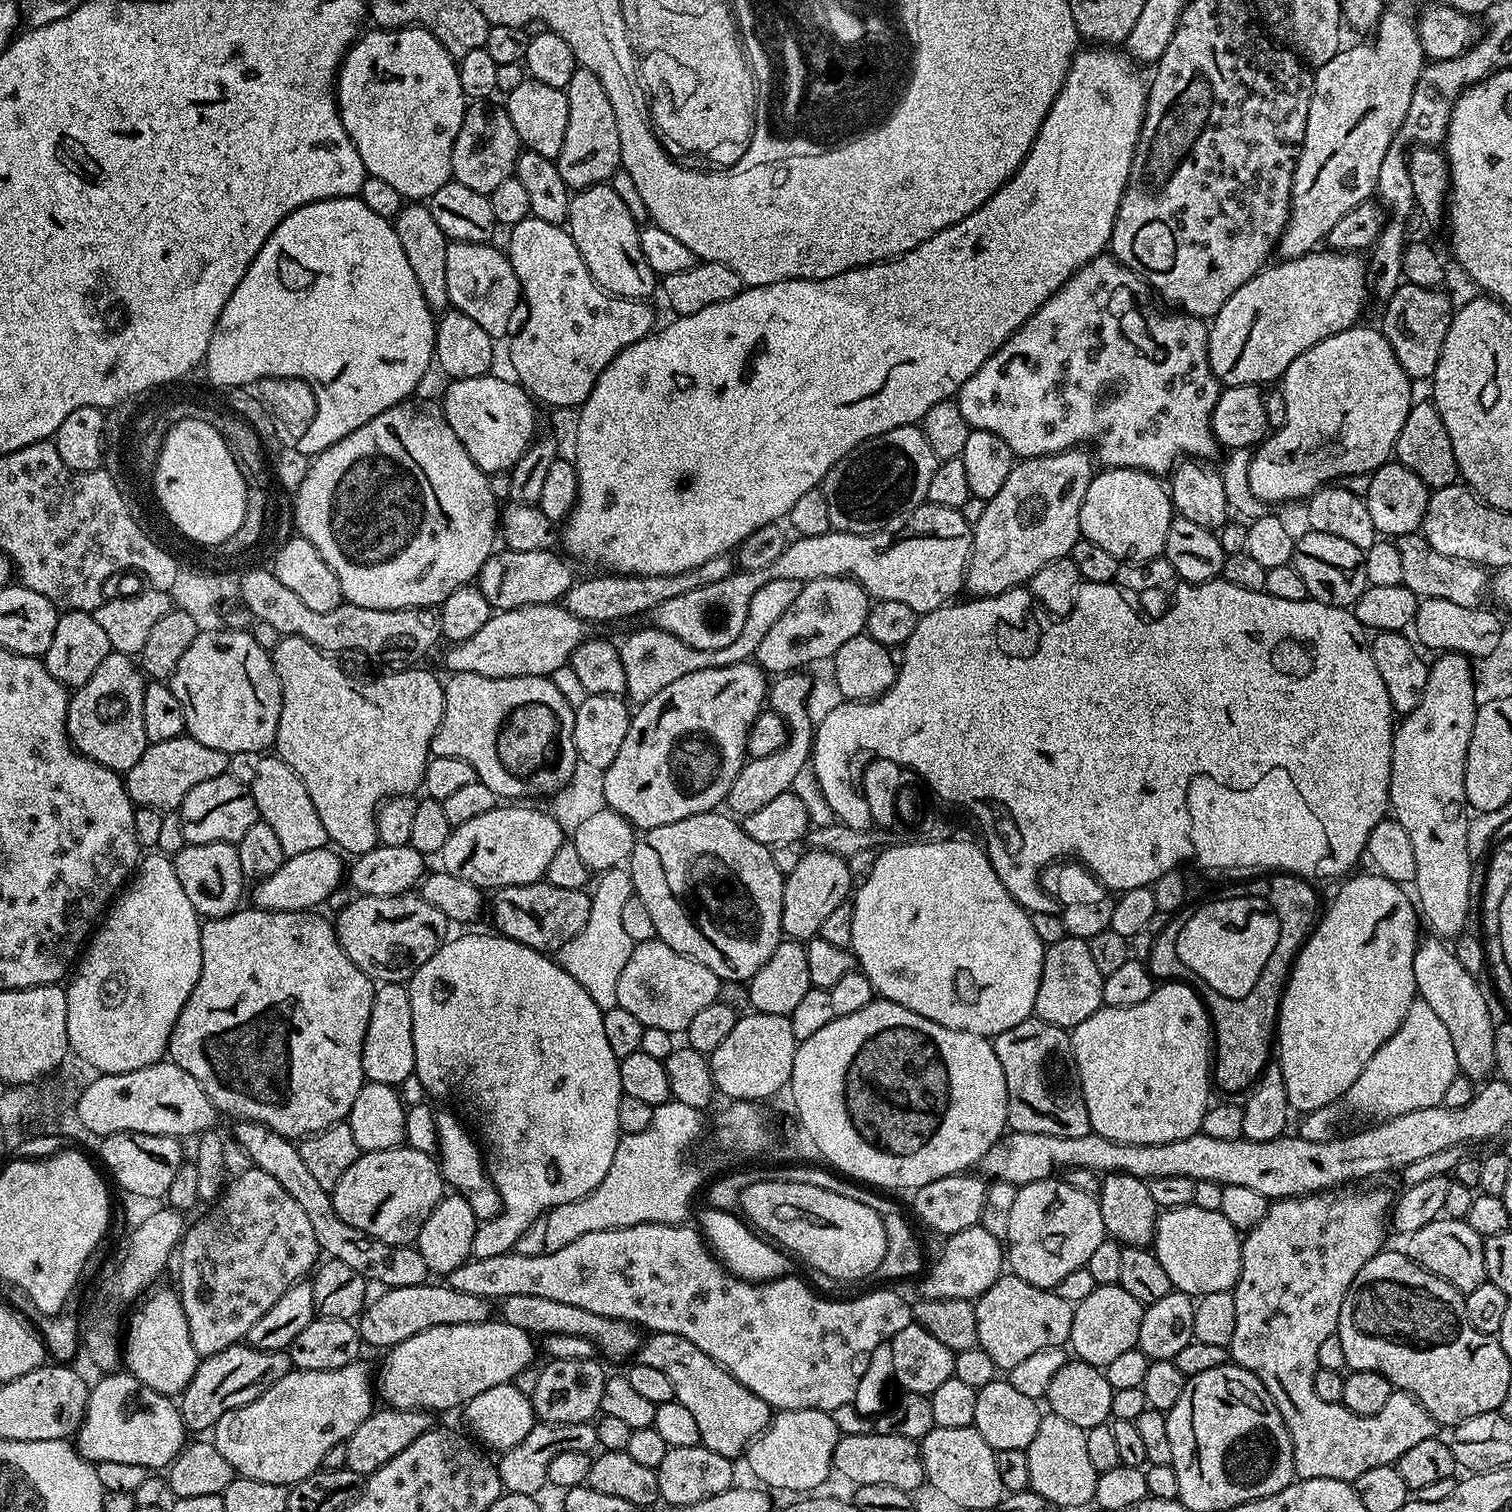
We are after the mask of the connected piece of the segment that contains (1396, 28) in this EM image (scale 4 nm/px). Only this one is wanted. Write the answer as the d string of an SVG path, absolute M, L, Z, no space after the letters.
M1385 7L1372 38L1369 44L1361 42L1350 50L1336 52L1330 62L1315 69L1304 146L1296 159L1294 170L1288 227L1281 234L1278 245L1279 255L1285 260L1296 260L1319 249L1327 241L1331 228L1345 214L1350 214L1354 206L1376 192L1376 179L1378 170L1382 170L1382 158L1386 158L1390 142L1394 142L1400 133L1406 110L1410 110L1410 98L1414 95L1414 86L1418 86L1418 74L1422 74L1426 63L1414 16L1400 8Z

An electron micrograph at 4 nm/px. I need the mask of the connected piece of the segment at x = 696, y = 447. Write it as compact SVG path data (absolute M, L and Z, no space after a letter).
M1088 46L1085 52L1084 49L1077 51L1076 55L1072 57L1072 65L1068 68L1062 90L1058 94L1058 98L1054 98L1054 102L1034 138L1032 149L1026 154L1024 161L1020 163L1020 169L988 201L982 206L978 206L978 210L974 210L966 218L954 222L946 230L926 238L926 242L914 246L914 250L910 250L906 255L878 264L863 264L861 268L851 268L842 274L834 274L825 280L783 280L777 284L767 284L757 288L748 286L741 290L737 296L730 298L730 302L714 302L714 306L705 306L702 310L698 310L698 314L676 316L673 319L673 324L666 325L661 332L659 330L653 331L651 334L642 337L638 342L623 348L614 358L614 362L610 362L610 366L606 366L606 370L602 370L602 374L598 374L598 382L594 382L594 390L590 390L590 394L578 409L580 417L576 420L576 456L574 455L576 481L578 482L576 505L572 507L572 511L568 513L562 524L562 527L564 527L562 544L568 547L569 553L567 552L567 555L569 557L577 556L578 559L585 560L588 564L601 564L604 567L601 569L622 576L669 576L686 570L694 570L698 566L702 566L702 562L707 562L718 554L723 552L731 553L736 550L750 534L754 534L756 528L764 527L767 524L775 525L777 522L783 521L788 515L790 506L794 506L794 502L798 502L798 498L802 498L802 494L806 494L806 490L823 485L824 475L839 460L846 458L846 454L850 454L850 450L854 450L862 442L866 442L872 436L886 434L886 430L894 430L898 426L919 425L923 421L924 415L930 410L930 406L955 397L959 393L961 386L979 370L982 362L986 362L986 358L994 355L1072 277L1074 272L1077 272L1083 264L1090 263L1095 256L1101 255L1109 247L1112 238L1112 227L1116 221L1118 206L1122 202L1122 194L1126 190L1126 182L1130 174L1130 166L1134 158L1136 143L1140 137L1140 127L1144 121L1144 111L1148 101L1146 80L1145 77L1144 80L1140 77L1139 70L1141 71L1127 51L1117 50L1112 46Z

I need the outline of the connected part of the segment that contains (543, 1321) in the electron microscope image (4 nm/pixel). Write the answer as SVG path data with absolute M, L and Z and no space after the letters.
M535 1294L505 1296L498 1312L507 1324L518 1326L518 1330L526 1330L536 1338L550 1334L570 1334L578 1338L586 1338L596 1347L597 1353L605 1361L631 1361L639 1352L642 1343L641 1329L630 1321L594 1314L591 1310L582 1310L582 1306L570 1306L570 1302L554 1302L554 1298L537 1298Z

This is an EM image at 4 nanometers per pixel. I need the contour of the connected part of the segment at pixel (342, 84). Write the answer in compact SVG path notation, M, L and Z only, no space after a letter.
M376 26L373 28L373 32L365 31L356 37L340 64L336 82L336 105L340 107L342 126L346 130L346 134L350 134L350 138L364 163L364 171L368 176L382 178L382 182L394 186L394 190L398 190L398 194L402 198L407 198L412 202L424 202L427 201L428 197L435 194L442 185L452 180L454 138L458 138L458 130L462 130L462 118L466 107L466 97L462 90L462 82L458 82L458 60L457 57L448 53L446 46L442 46L442 42L438 42L438 38L434 38L434 34L430 34L419 26L406 28L381 28Z

